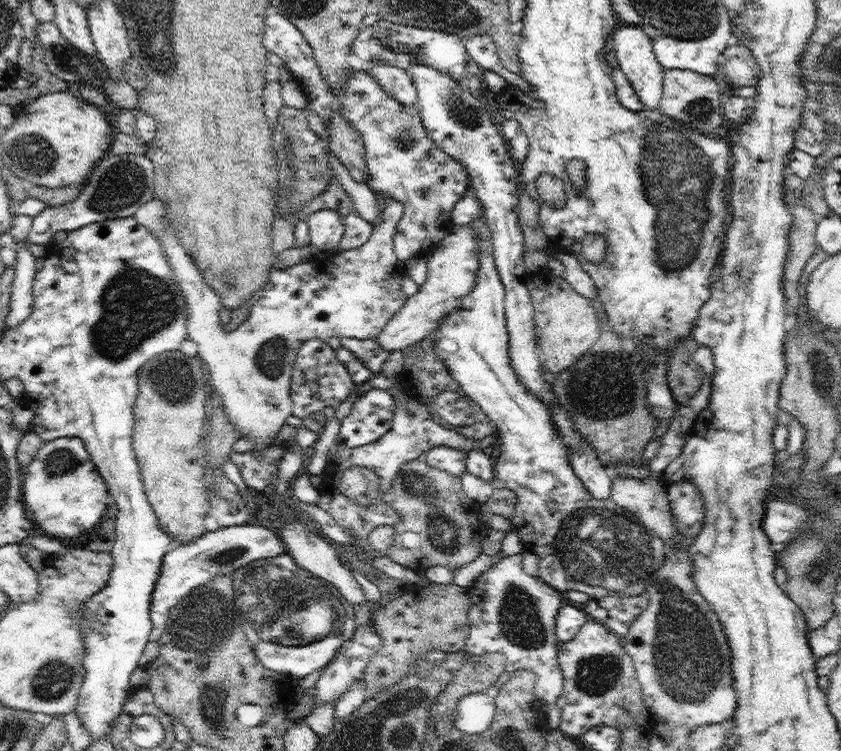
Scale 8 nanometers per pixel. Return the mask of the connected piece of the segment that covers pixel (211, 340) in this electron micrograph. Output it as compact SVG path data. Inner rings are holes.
M159 199L148 201L140 206L133 215L139 224L142 224L162 245L164 254L168 256L174 281L180 285L184 293L184 300L188 307L186 331L188 338L198 345L199 359L209 367L211 374L210 390L218 393L223 400L223 407L230 422L239 430L242 437L248 436L254 446L252 451L261 454L267 446L274 442L272 438L280 432L286 424L286 418L292 414L292 399L289 393L291 385L292 367L294 359L302 344L308 340L318 338L322 342L328 342L332 337L354 339L376 339L391 318L404 306L408 296L402 291L400 281L404 269L398 266L396 253L393 249L393 239L396 234L396 226L403 216L403 206L396 200L391 200L384 207L382 223L373 226L370 239L360 247L343 250L342 252L326 252L316 260L309 260L304 264L296 264L284 270L273 269L270 279L261 290L258 300L248 312L247 319L235 329L234 332L224 332L218 313L222 307L221 298L216 291L207 285L202 278L196 264L192 264L192 256L180 246L176 232L172 230L170 222L164 214L164 204Z

